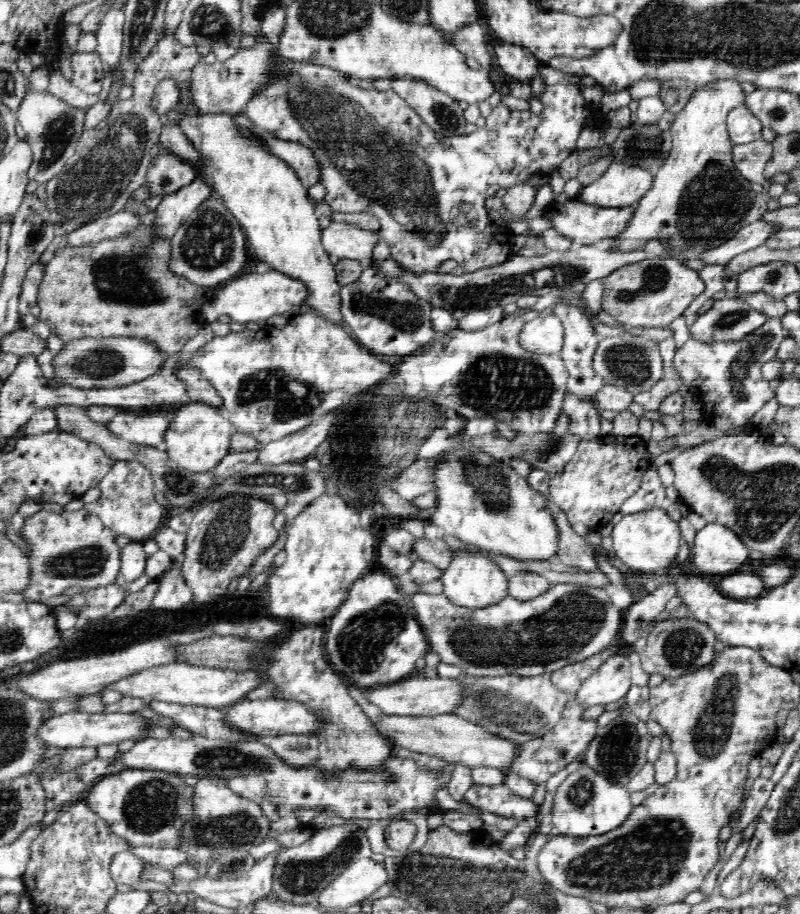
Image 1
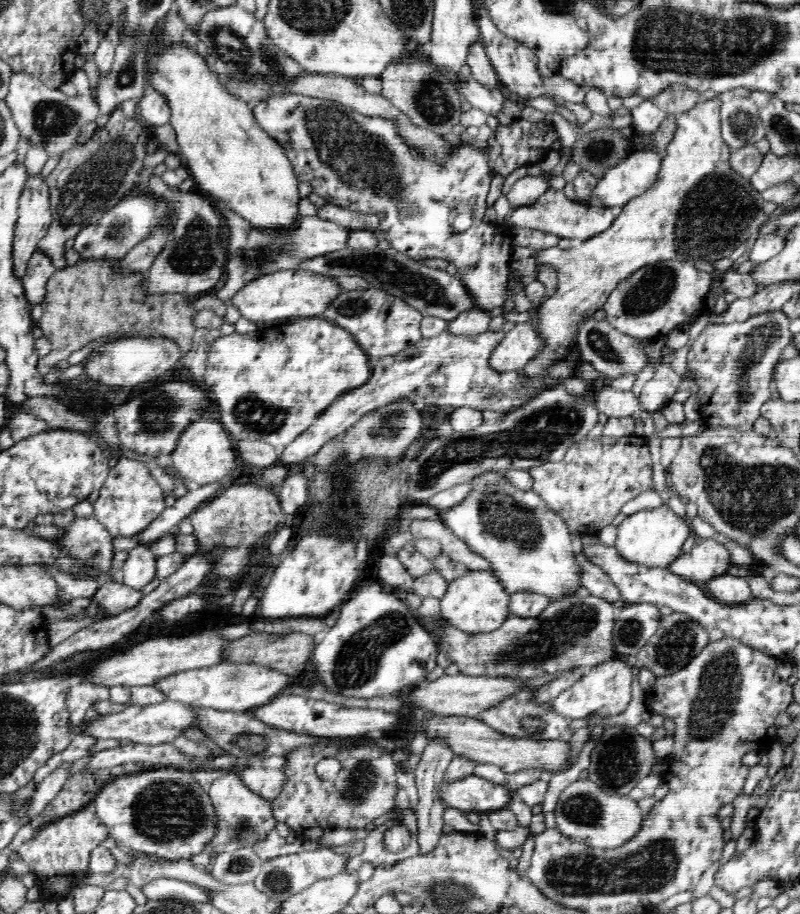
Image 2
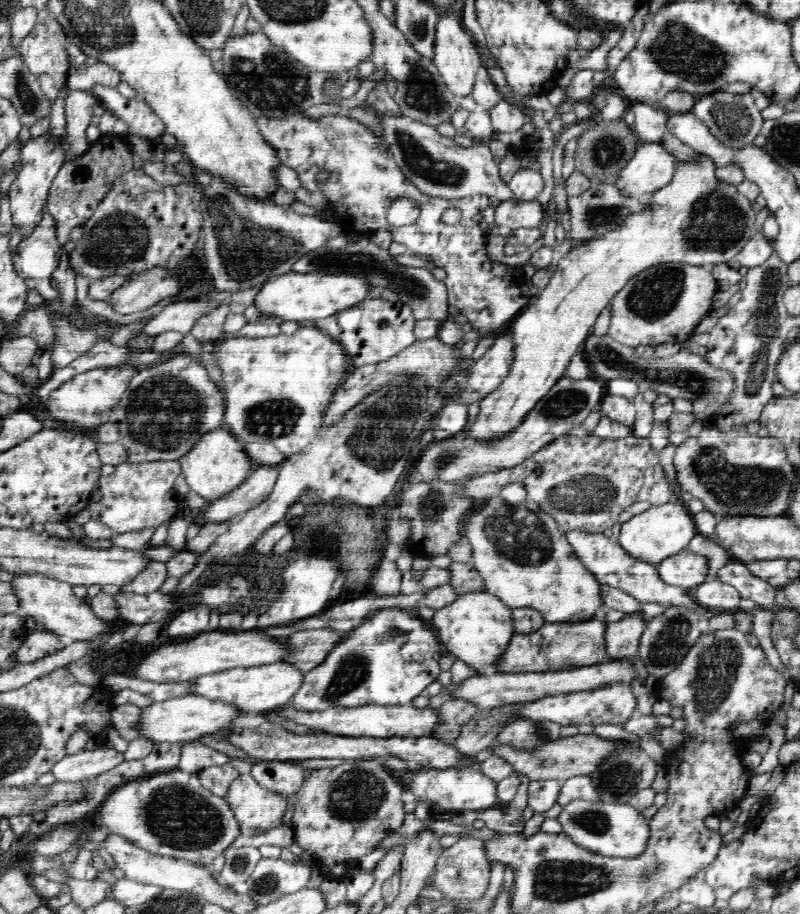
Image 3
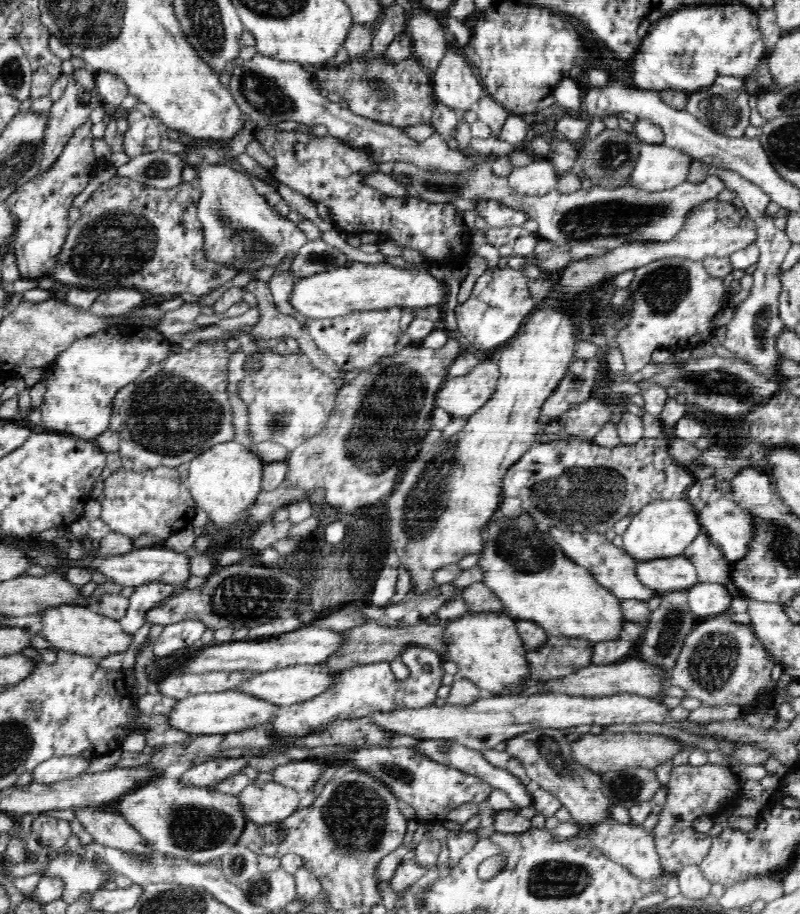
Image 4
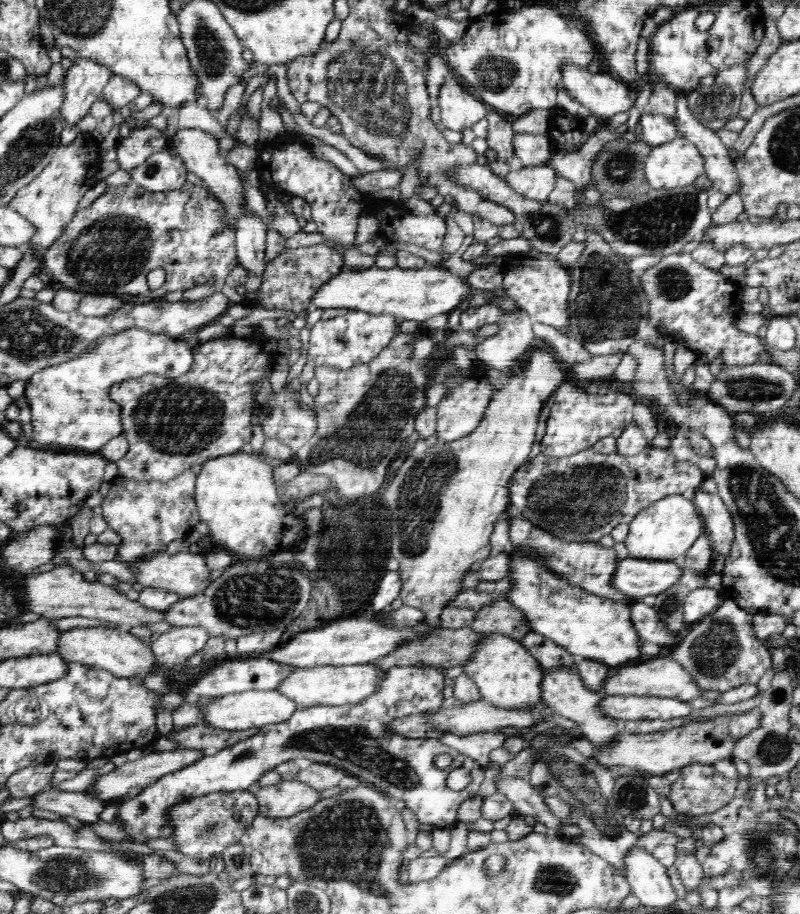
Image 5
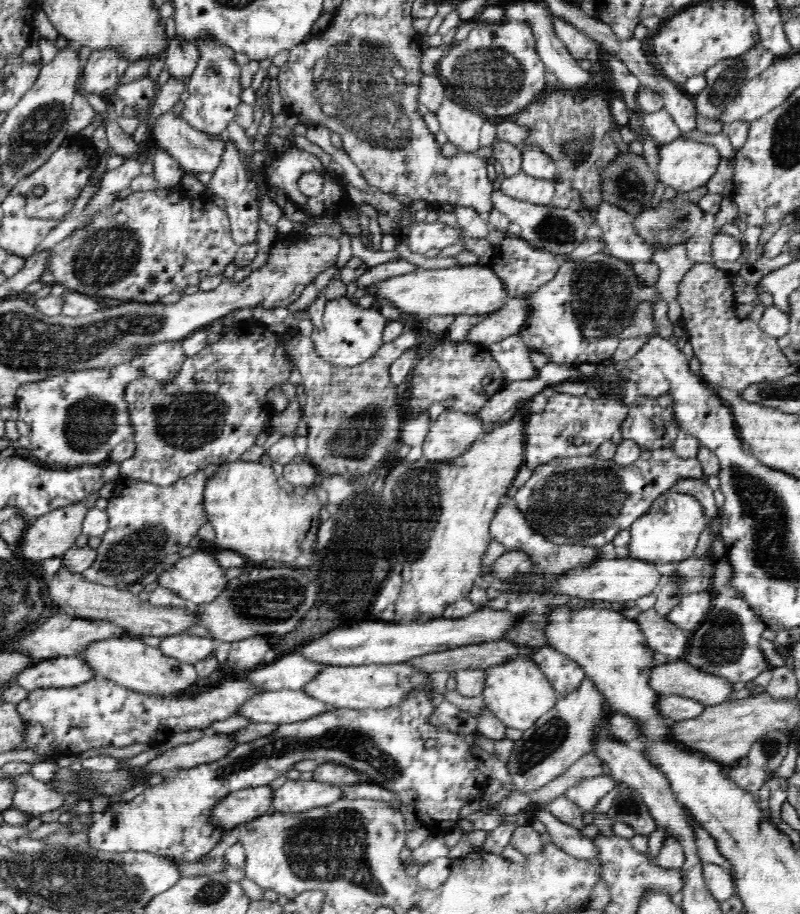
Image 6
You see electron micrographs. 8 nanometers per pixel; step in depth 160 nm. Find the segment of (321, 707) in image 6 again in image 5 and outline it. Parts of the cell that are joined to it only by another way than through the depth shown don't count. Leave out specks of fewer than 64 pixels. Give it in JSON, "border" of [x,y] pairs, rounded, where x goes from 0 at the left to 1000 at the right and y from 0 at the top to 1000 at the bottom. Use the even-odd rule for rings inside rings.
{"border":[[[313,755],[299,759],[285,759],[260,766],[253,775],[258,792],[275,799],[310,799],[336,792],[348,792],[361,787],[373,776],[370,769],[346,755]]]}

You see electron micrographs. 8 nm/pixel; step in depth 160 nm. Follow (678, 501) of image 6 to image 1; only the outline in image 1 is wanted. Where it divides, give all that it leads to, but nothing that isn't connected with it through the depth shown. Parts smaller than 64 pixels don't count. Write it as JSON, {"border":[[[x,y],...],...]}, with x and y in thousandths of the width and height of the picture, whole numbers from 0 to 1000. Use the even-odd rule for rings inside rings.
{"border":[[[826,555],[780,563],[765,580],[765,606],[786,621],[820,628],[843,618],[853,584],[848,571],[840,569]]]}

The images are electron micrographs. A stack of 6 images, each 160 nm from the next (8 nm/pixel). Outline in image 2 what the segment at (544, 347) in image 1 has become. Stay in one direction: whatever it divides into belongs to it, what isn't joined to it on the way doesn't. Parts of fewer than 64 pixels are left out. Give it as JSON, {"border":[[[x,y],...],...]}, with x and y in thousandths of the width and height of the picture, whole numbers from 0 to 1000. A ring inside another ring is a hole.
{"border":[[[645,353],[615,383],[613,403],[620,407],[651,405],[678,380],[666,353]]]}

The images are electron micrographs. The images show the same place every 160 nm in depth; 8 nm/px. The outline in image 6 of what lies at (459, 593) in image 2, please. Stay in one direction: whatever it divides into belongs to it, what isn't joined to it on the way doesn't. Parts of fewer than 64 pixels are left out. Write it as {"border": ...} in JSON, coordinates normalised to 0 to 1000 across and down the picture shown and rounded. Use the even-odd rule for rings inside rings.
{"border":[[[643,719],[628,728],[609,732],[609,744],[603,761],[606,772],[626,788],[633,796],[658,800],[693,775],[698,759],[670,724],[663,720]]]}

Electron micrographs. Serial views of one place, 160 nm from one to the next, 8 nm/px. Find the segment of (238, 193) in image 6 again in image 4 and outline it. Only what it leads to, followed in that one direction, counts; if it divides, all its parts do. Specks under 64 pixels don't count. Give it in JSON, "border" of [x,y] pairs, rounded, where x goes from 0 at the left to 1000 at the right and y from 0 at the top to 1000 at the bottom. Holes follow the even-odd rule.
{"border":[[[318,304],[316,309],[306,313],[306,317],[320,324],[323,340],[325,340],[325,352],[320,357],[309,359],[318,370],[338,372],[364,368],[374,375],[374,383],[385,388],[386,395],[403,407],[411,408],[418,418],[430,410],[430,405],[424,405],[416,395],[394,377],[383,358],[378,360],[378,349],[365,344],[353,344],[345,337],[336,310]]]}

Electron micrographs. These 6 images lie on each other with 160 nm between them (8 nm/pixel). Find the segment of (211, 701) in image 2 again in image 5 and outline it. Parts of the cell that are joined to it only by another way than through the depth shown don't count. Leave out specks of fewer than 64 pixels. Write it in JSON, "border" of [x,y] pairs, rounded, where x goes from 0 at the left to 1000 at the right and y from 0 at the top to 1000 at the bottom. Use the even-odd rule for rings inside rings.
{"border":[[[439,728],[439,729],[395,729],[370,732],[361,742],[358,742],[346,754],[346,757],[365,765],[371,775],[388,772],[428,772],[453,768],[455,764],[469,759],[474,747],[479,744],[479,734],[473,729]]]}

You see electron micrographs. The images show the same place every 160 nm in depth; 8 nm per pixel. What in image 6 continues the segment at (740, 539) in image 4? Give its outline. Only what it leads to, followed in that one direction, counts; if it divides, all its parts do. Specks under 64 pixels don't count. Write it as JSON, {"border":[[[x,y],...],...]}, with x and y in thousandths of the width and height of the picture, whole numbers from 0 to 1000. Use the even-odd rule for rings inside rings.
{"border":[[[883,523],[848,524],[844,527],[844,531],[840,532],[839,536],[844,536],[855,540],[863,540],[870,544],[870,546],[873,546],[873,549],[878,551],[883,570],[885,570],[891,586],[901,581],[901,572],[898,572],[898,570],[895,570],[896,550],[893,546],[891,536],[886,531],[884,531]]]}

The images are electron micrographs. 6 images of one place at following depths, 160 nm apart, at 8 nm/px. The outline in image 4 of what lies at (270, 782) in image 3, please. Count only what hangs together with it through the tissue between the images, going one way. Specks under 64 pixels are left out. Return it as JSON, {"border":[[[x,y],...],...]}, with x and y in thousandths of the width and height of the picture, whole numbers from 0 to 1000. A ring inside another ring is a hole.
{"border":[[[393,832],[364,833],[361,836],[348,837],[338,846],[341,849],[340,854],[379,870],[391,862],[406,838],[408,835],[399,836]]]}

